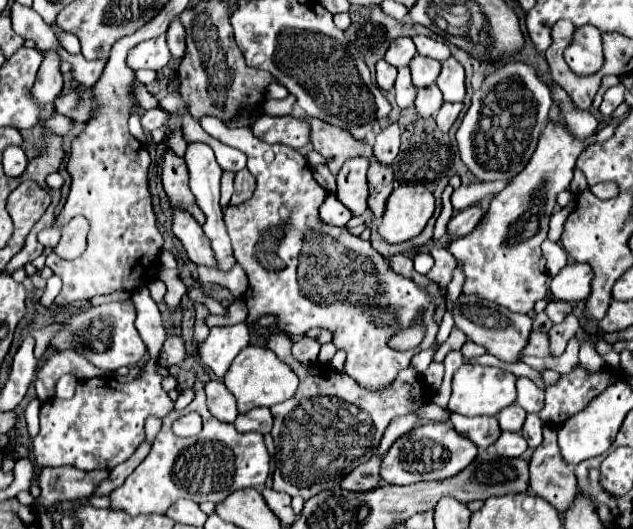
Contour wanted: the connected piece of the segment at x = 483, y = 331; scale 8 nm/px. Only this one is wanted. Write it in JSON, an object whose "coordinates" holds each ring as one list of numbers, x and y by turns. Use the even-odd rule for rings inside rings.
{"coordinates":[[460,295,460,301,456,303,456,309,454,309,454,321,456,321,456,327,468,335,468,339,486,347,488,353,492,353,494,357,498,357,500,361,506,361,506,363,520,361,522,351,528,345,528,339,532,333,532,317,530,315,512,313,492,301,478,299,474,295,468,295,468,297]]}

